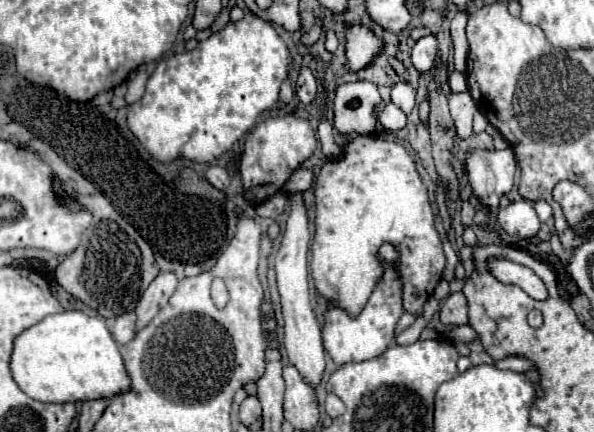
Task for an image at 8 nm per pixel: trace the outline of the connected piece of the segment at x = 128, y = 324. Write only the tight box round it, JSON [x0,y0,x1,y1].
[111,311,137,343]

